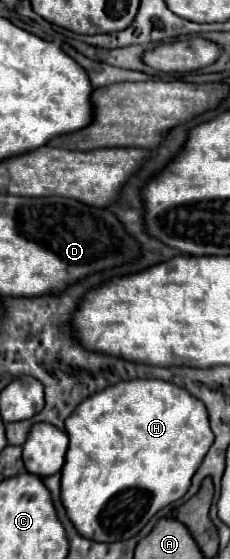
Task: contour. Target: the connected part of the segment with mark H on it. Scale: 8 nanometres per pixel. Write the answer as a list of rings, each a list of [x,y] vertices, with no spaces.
[[[128,380],[92,394],[66,420],[70,446],[60,496],[74,528],[88,540],[132,538],[166,504],[182,498],[214,442],[204,404],[164,380]]]

